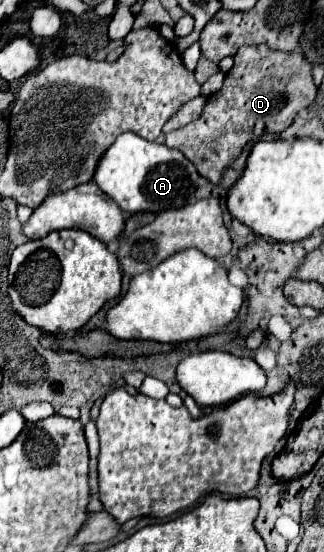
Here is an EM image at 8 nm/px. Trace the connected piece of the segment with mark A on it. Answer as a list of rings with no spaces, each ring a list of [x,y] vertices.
[[[129,132],[117,136],[115,144],[103,154],[93,182],[125,212],[157,214],[185,206],[189,202],[189,194],[193,194],[199,186],[199,172],[177,148],[169,148],[161,142],[149,142],[135,132]]]

